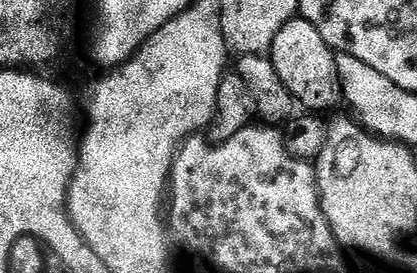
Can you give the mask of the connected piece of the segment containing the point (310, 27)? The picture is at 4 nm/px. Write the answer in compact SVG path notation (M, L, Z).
M297 16L283 25L275 37L269 56L275 63L284 85L296 104L301 104L311 113L323 113L340 100L340 81L335 51L319 34L315 25L302 16Z

